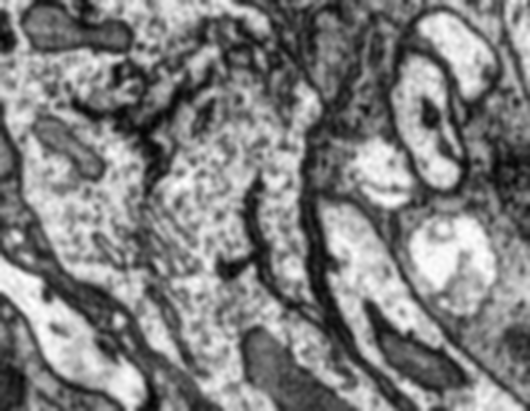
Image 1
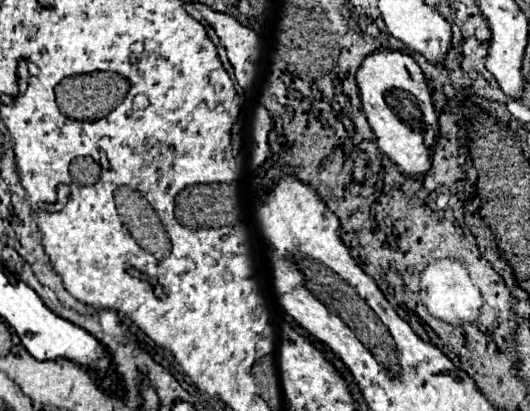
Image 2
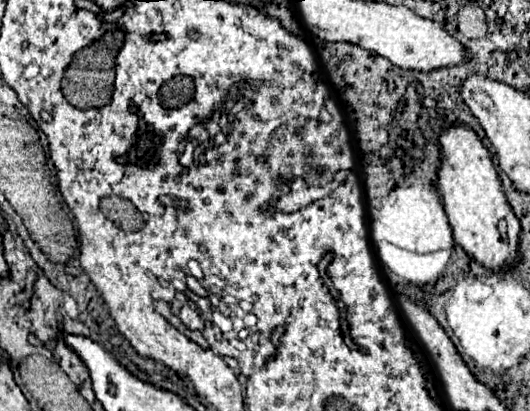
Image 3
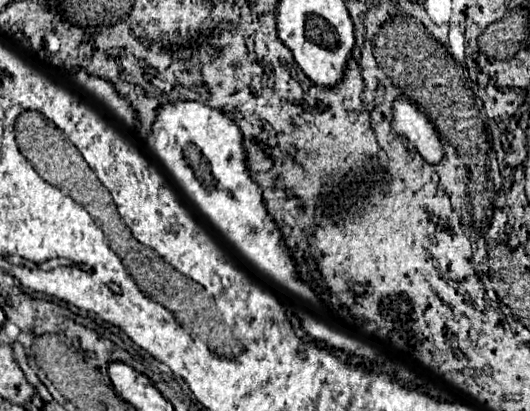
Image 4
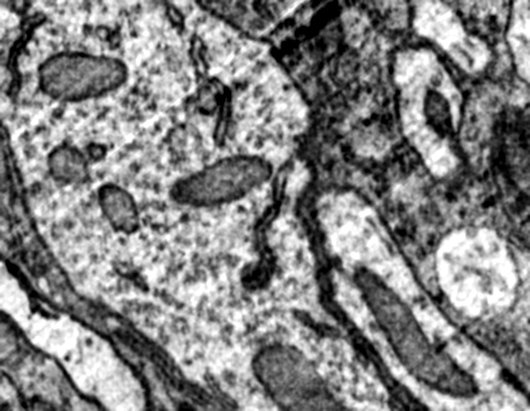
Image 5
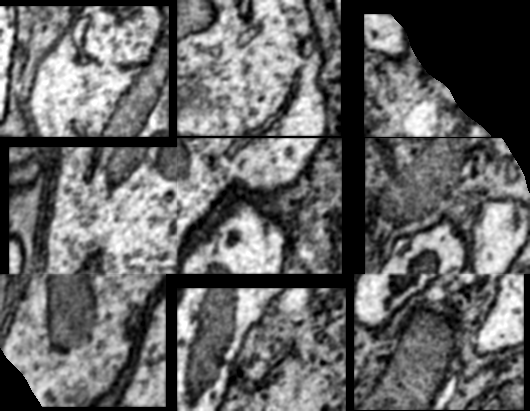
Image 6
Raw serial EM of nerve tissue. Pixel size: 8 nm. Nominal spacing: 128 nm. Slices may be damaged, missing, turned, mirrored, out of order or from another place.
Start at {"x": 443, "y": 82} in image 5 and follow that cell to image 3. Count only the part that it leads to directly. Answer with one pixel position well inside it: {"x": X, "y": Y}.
{"x": 471, "y": 194}

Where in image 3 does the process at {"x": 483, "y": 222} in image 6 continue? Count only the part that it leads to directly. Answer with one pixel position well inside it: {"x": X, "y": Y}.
{"x": 513, "y": 123}

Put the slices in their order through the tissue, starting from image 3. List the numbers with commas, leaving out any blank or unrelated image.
3, 1, 5, 2, 6, 4

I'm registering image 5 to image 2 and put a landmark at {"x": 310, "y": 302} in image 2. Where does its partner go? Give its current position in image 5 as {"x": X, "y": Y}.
{"x": 339, "y": 286}

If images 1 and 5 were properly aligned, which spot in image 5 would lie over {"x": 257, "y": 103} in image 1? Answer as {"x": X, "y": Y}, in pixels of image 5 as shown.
{"x": 276, "y": 127}

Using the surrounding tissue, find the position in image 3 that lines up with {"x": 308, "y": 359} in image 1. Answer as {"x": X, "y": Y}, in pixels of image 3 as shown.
{"x": 378, "y": 409}

